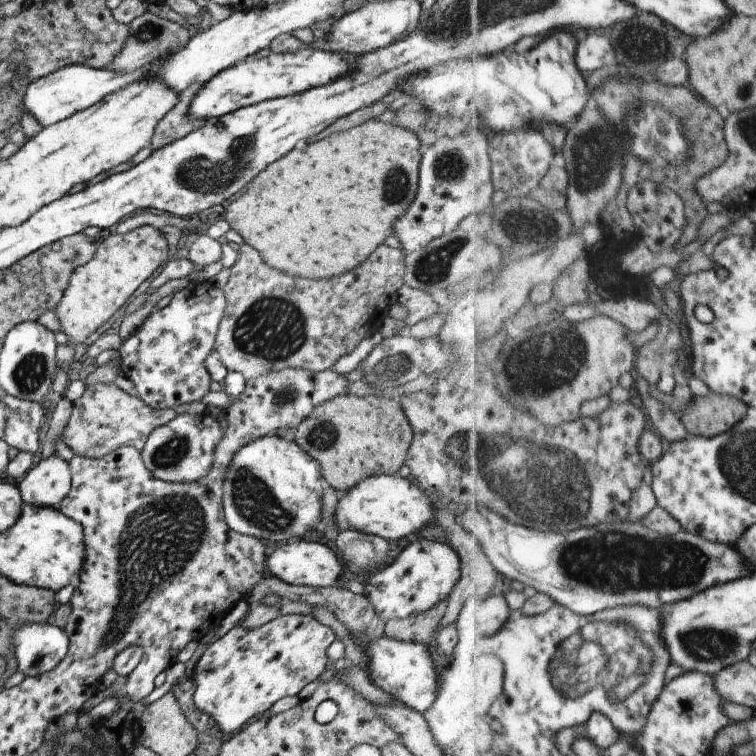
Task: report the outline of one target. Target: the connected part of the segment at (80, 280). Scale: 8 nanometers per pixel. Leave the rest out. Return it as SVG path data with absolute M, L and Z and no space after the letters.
M142 226L127 234L116 234L113 231L105 233L105 239L96 244L96 253L91 260L78 266L69 279L68 287L62 299L55 307L55 314L60 331L68 337L70 345L83 343L92 333L96 332L108 319L114 316L130 295L142 284L159 266L164 266L175 252L169 247L162 230L153 226Z

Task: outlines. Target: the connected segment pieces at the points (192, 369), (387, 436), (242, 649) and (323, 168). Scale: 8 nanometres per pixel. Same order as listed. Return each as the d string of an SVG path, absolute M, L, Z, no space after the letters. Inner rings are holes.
M213 280L190 283L189 287L172 296L168 306L150 314L136 332L120 346L121 374L134 383L143 404L154 409L174 409L181 404L201 401L209 393L212 374L205 368L205 361L214 350L215 337L225 307L224 292Z
M375 395L336 396L314 408L295 430L293 442L320 464L321 476L338 493L346 493L366 478L398 473L413 440L398 400Z
M279 615L256 629L246 629L242 625L234 626L225 636L208 647L204 656L198 660L192 675L195 684L193 706L198 711L207 713L222 733L238 732L252 718L260 714L266 715L278 700L297 696L304 686L317 680L327 665L326 652L334 641L335 632L332 628L321 624L312 615Z
M368 120L348 131L326 136L303 150L293 149L270 164L248 184L246 192L228 206L224 219L230 229L236 231L247 246L254 248L272 269L318 281L344 275L360 267L376 248L394 234L395 220L406 212L417 193L420 146L417 134L410 129ZM386 182L392 182L392 206L386 204Z

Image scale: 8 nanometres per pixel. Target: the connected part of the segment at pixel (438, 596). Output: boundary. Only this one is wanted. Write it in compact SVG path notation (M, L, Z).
M422 536L406 546L400 555L384 570L376 572L364 584L364 595L376 615L386 621L404 619L427 612L446 600L461 576L461 565L456 552L448 542L428 542Z

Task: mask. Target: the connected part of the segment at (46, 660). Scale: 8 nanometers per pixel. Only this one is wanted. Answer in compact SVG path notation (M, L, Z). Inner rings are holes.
M50 620L18 625L10 645L16 658L17 671L25 677L34 677L53 670L64 659L69 639L65 630Z

